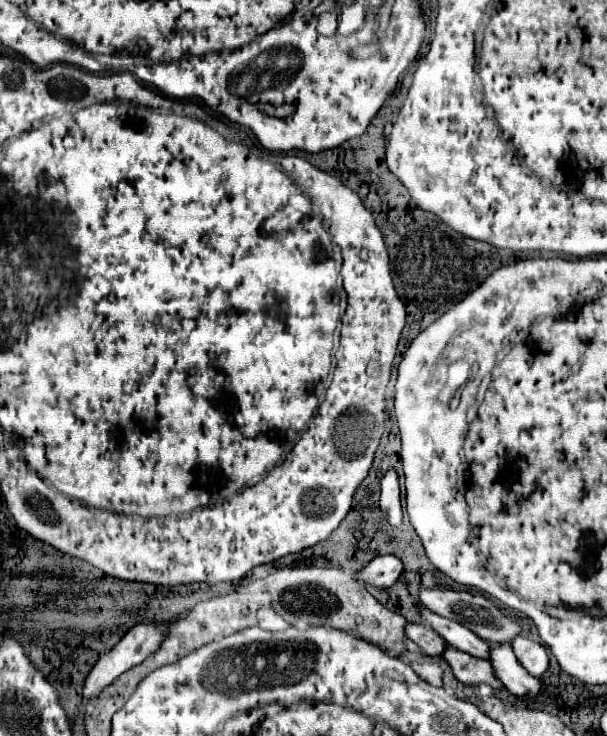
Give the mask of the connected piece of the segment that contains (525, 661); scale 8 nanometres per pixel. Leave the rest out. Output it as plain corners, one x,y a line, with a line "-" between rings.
520,635
512,641
512,649
514,649
518,661
524,665
524,669
530,675
540,677
540,675
546,673
546,669
548,669
548,651
544,649
544,645

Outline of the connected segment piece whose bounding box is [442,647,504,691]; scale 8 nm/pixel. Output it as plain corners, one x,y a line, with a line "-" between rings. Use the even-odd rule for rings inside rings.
448,647
442,653
442,659
448,661
448,665
452,667
452,673
464,685
482,685
482,683
486,683
494,691
504,689
504,685
500,685
500,681
496,681
496,675
492,673
492,663
488,659
472,657
472,655
468,655
464,651
458,651
454,647

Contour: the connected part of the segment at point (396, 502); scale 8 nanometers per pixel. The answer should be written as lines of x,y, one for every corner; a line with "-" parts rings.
388,469
382,477
382,495
380,495
380,509
384,511
390,525
402,523
402,505
400,505
400,487
398,487
398,473

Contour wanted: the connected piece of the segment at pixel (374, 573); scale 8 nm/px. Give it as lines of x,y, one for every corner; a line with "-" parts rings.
378,555
374,557
364,571
358,575
362,583
370,583
374,587
392,587
404,573
404,565
396,555

